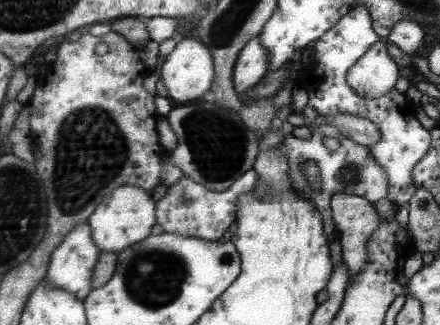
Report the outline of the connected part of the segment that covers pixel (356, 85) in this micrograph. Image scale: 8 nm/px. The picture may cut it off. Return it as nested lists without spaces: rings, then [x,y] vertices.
[[[377,41],[351,68],[347,79],[360,97],[377,98],[393,91],[391,88],[399,80],[399,68],[387,54],[385,43]]]

